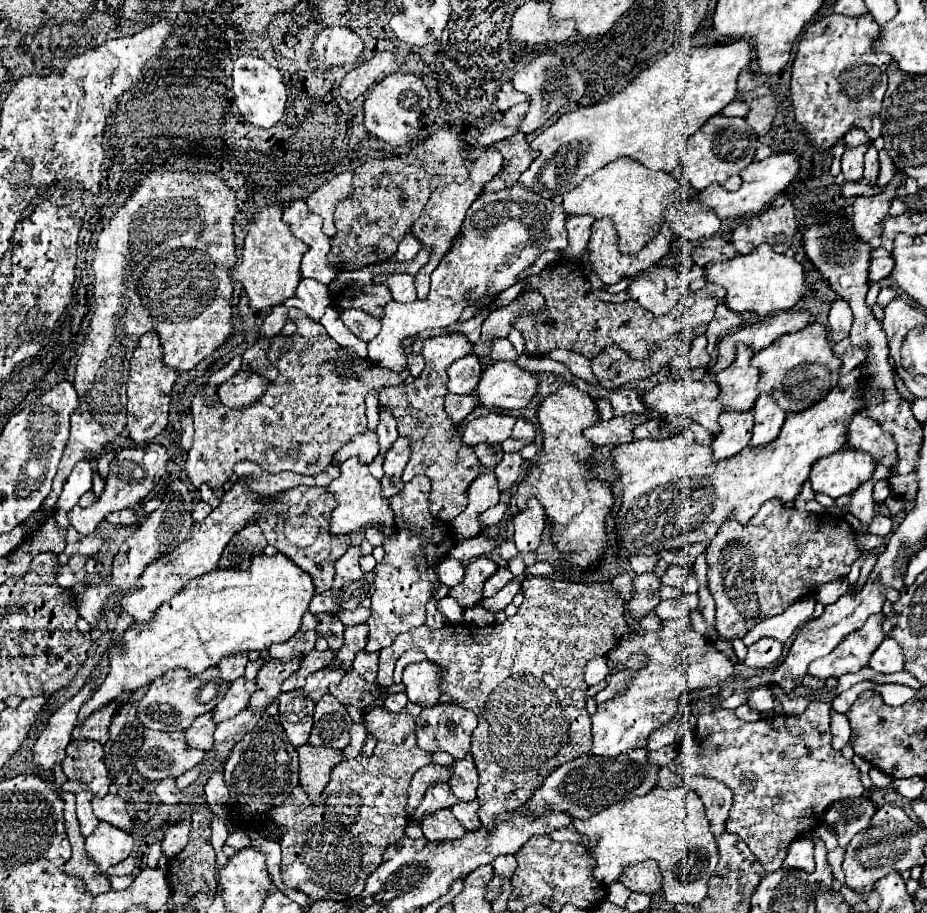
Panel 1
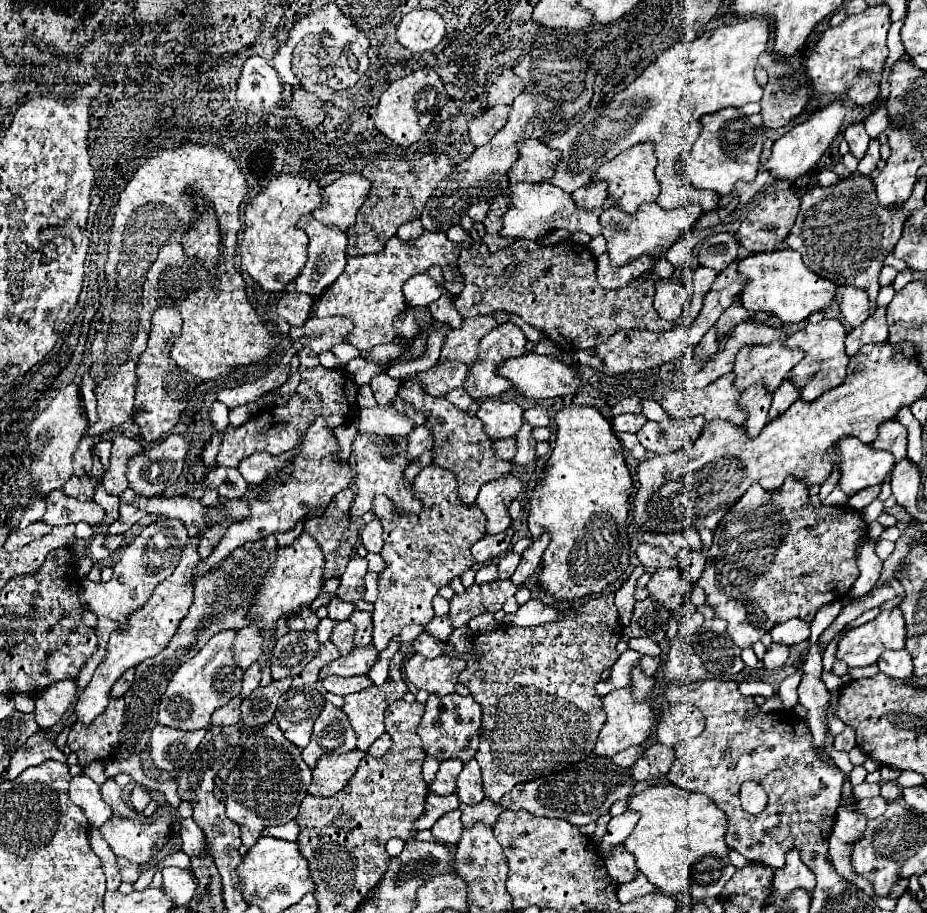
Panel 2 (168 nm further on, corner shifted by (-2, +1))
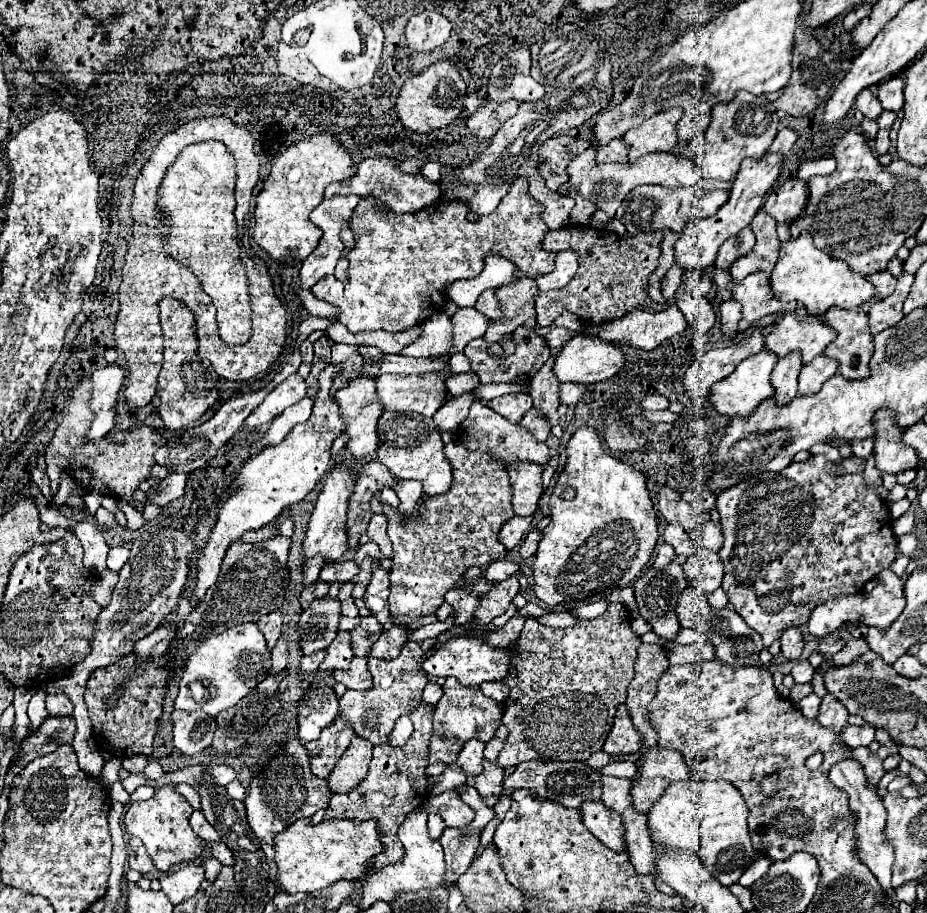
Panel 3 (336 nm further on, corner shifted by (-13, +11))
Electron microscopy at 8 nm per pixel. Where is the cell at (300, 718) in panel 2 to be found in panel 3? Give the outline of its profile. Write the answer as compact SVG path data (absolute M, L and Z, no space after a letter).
M313 684L299 704L299 740L317 740L321 730L335 724L339 716L339 704L333 688L325 684Z

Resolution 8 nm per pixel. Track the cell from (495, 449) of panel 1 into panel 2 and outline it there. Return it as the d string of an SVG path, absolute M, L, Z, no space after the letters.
M500 438L500 440L494 440L492 442L492 448L494 448L494 454L496 458L502 458L502 460L512 460L516 456L516 448L514 448L514 438Z

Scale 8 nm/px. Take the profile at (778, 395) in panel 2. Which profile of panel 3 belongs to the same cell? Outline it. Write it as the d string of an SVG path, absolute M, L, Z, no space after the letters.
M819 356L815 358L813 362L805 364L801 374L799 374L799 394L815 394L819 392L821 384L833 376L839 368L839 362L833 360L833 358L827 358L827 356Z

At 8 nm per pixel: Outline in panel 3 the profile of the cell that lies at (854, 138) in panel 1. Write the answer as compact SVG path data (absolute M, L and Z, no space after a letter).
M893 76L889 78L877 92L877 98L881 102L881 106L885 110L891 110L891 112L899 112L903 110L903 78L901 76Z

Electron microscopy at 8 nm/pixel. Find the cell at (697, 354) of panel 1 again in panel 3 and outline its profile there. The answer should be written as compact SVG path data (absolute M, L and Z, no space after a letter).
M731 298L731 300L727 300L719 306L719 312L721 312L723 334L733 338L737 334L737 326L739 326L739 320L741 320L741 304Z

